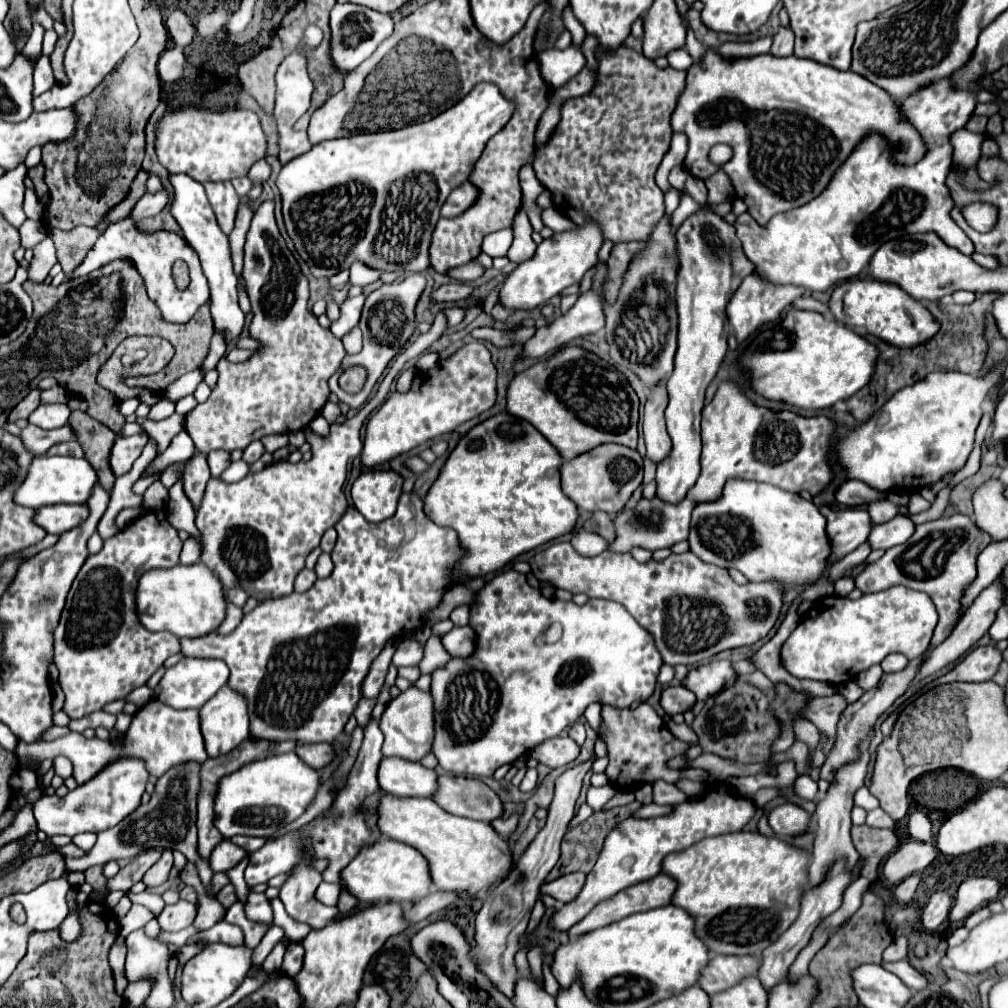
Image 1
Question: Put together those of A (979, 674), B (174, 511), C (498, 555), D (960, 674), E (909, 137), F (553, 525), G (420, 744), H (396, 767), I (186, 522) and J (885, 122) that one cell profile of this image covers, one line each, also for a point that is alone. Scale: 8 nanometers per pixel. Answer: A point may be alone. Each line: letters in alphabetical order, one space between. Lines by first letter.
A D
B I
C F
E J
G
H

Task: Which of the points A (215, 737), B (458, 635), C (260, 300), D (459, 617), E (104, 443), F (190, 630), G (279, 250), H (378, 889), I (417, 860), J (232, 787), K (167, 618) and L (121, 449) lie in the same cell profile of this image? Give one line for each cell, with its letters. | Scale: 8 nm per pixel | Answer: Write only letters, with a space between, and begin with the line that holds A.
A
B
C G
D
E
F K
H I
J
L

